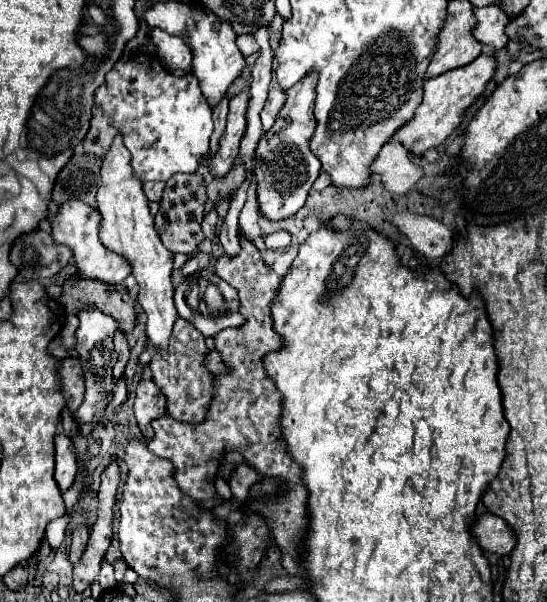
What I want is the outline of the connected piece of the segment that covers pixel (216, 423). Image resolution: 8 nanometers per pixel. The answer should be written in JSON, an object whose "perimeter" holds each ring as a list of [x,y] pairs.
{"perimeter":[[[238,235],[238,239],[240,253],[222,255],[214,265],[216,275],[238,291],[240,313],[246,317],[244,325],[222,329],[214,337],[216,351],[222,355],[222,363],[230,369],[230,373],[212,377],[214,397],[204,421],[182,423],[168,413],[154,419],[152,429],[156,435],[148,443],[148,449],[172,463],[174,481],[178,483],[180,491],[194,501],[218,499],[216,487],[210,479],[216,473],[216,465],[220,465],[222,457],[230,451],[240,451],[256,473],[280,479],[282,485],[278,487],[276,495],[244,501],[240,505],[240,511],[262,515],[270,527],[270,537],[278,543],[278,547],[298,559],[298,547],[292,547],[292,541],[298,539],[298,531],[306,527],[306,491],[302,491],[302,483],[298,483],[298,467],[294,467],[290,455],[286,455],[286,451],[278,447],[278,439],[274,439],[274,423],[278,421],[282,399],[278,399],[278,389],[274,387],[274,383],[270,383],[270,379],[266,379],[262,367],[262,357],[282,345],[280,335],[274,333],[270,323],[270,299],[274,299],[280,277],[262,261],[260,251],[252,245],[252,241],[242,235]]]}

